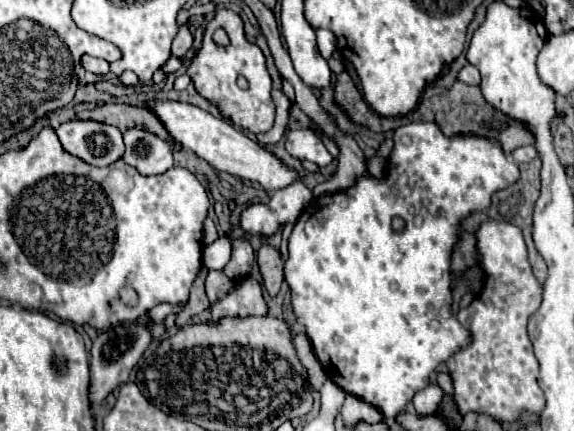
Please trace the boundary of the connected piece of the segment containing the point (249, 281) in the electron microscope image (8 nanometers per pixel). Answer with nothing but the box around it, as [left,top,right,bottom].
[209,277,269,323]

